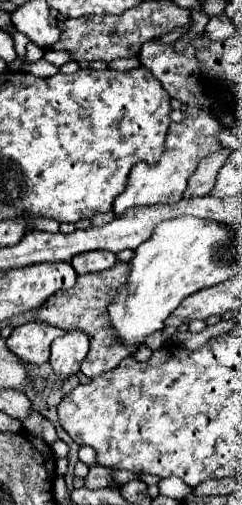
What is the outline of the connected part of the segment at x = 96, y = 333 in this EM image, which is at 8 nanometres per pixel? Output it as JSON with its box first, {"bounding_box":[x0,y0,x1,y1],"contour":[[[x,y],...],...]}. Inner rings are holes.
{"bounding_box":[38,261,132,377],"contour":[[[118,261],[112,269],[108,271],[98,271],[98,273],[88,273],[80,275],[76,285],[64,293],[56,293],[56,297],[50,297],[40,309],[38,309],[38,321],[42,323],[52,323],[54,327],[60,327],[64,331],[84,331],[90,339],[90,351],[88,357],[82,361],[80,371],[86,377],[96,377],[100,373],[112,371],[122,359],[132,355],[132,345],[126,345],[116,339],[116,333],[112,329],[110,317],[108,317],[108,301],[118,295],[118,289],[128,281],[130,273],[130,263]]]}

